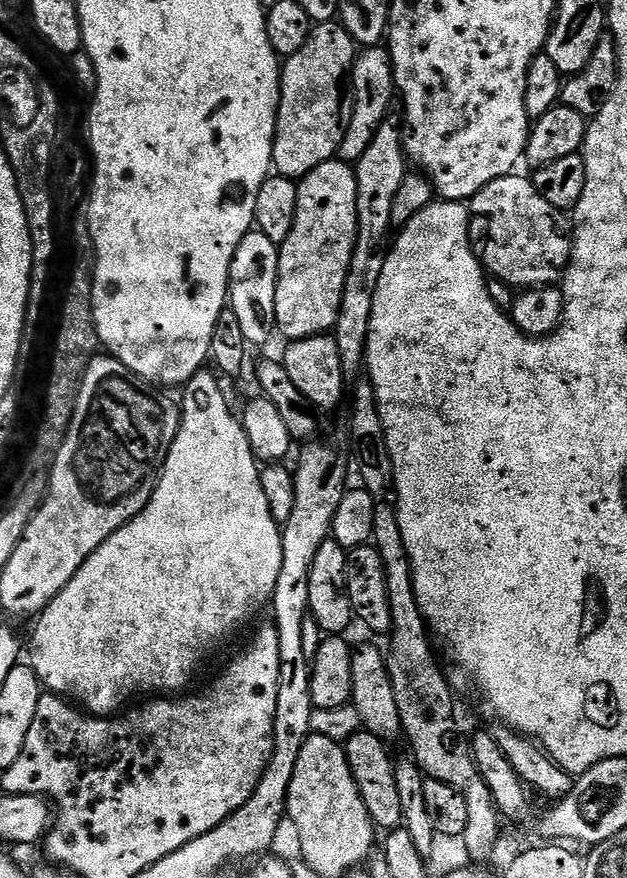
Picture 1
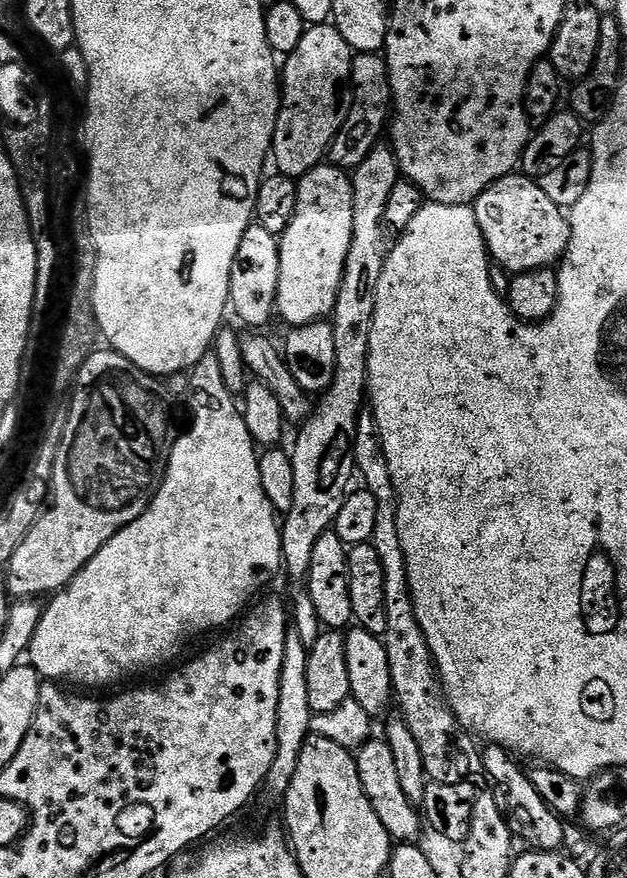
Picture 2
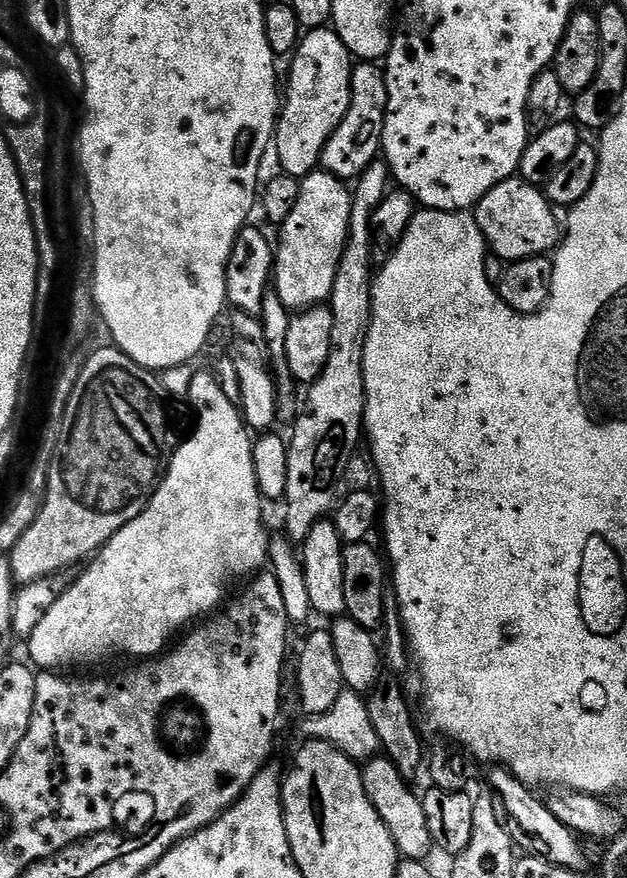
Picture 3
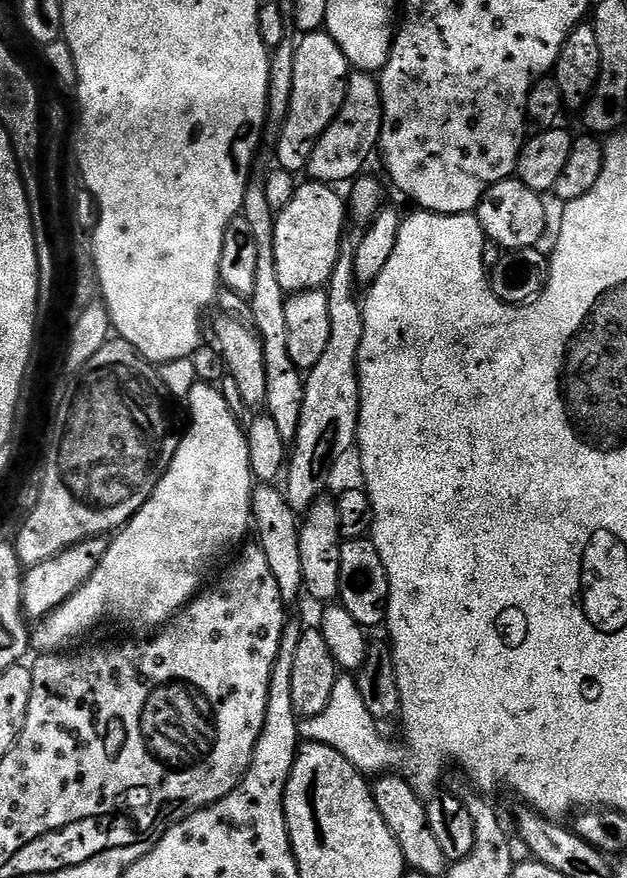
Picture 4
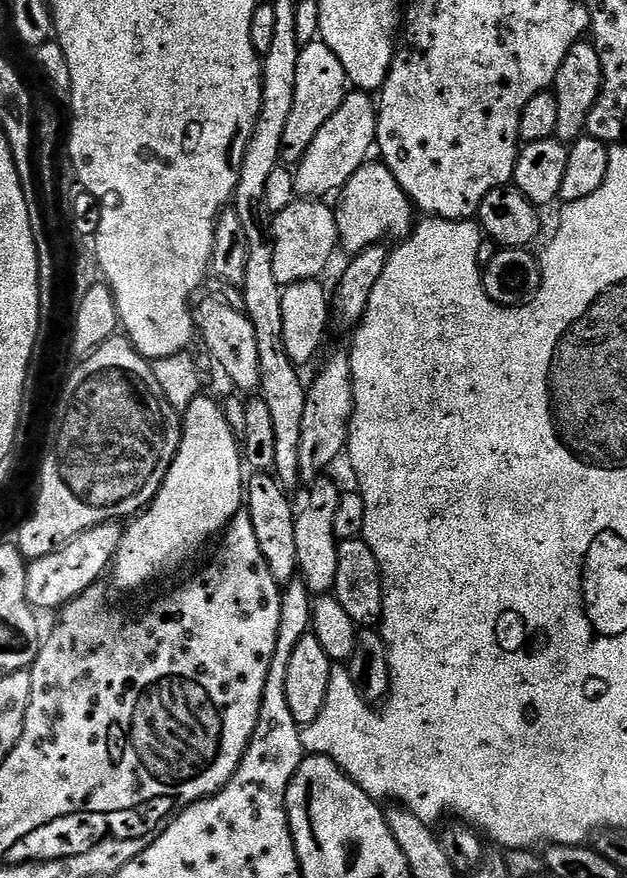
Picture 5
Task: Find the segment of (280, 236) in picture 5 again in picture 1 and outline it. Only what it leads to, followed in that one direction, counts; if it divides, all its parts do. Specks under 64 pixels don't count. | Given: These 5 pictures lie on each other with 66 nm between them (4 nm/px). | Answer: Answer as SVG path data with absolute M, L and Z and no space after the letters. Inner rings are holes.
M333 158L322 162L310 174L306 174L298 184L298 210L294 218L294 230L286 238L284 244L279 245L280 257L278 258L278 286L276 287L276 301L274 310L276 311L276 326L279 335L285 336L285 341L291 342L310 338L311 336L322 336L331 333L338 322L338 310L342 306L342 290L346 286L346 274L350 270L350 258L354 254L356 245L356 211L358 210L358 182L356 181L356 170L351 163L345 162L339 158Z

